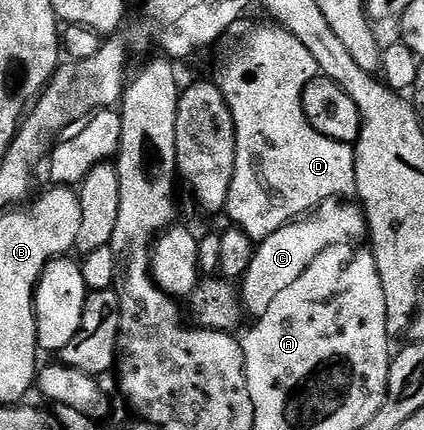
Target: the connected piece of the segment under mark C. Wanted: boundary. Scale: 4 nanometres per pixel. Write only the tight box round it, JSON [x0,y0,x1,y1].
[239,200,366,319]

